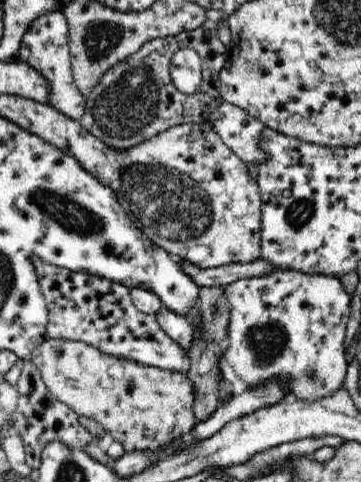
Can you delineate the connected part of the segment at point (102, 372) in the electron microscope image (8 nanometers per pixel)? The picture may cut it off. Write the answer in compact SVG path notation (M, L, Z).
M45 338L39 343L28 355L28 360L37 367L47 390L51 391L59 402L67 404L77 414L90 416L102 424L105 432L110 432L113 439L125 446L126 453L135 450L159 450L159 447L175 442L174 438L186 433L197 421L194 415L194 387L187 373L143 366L126 358L103 354L79 341L54 338Z

